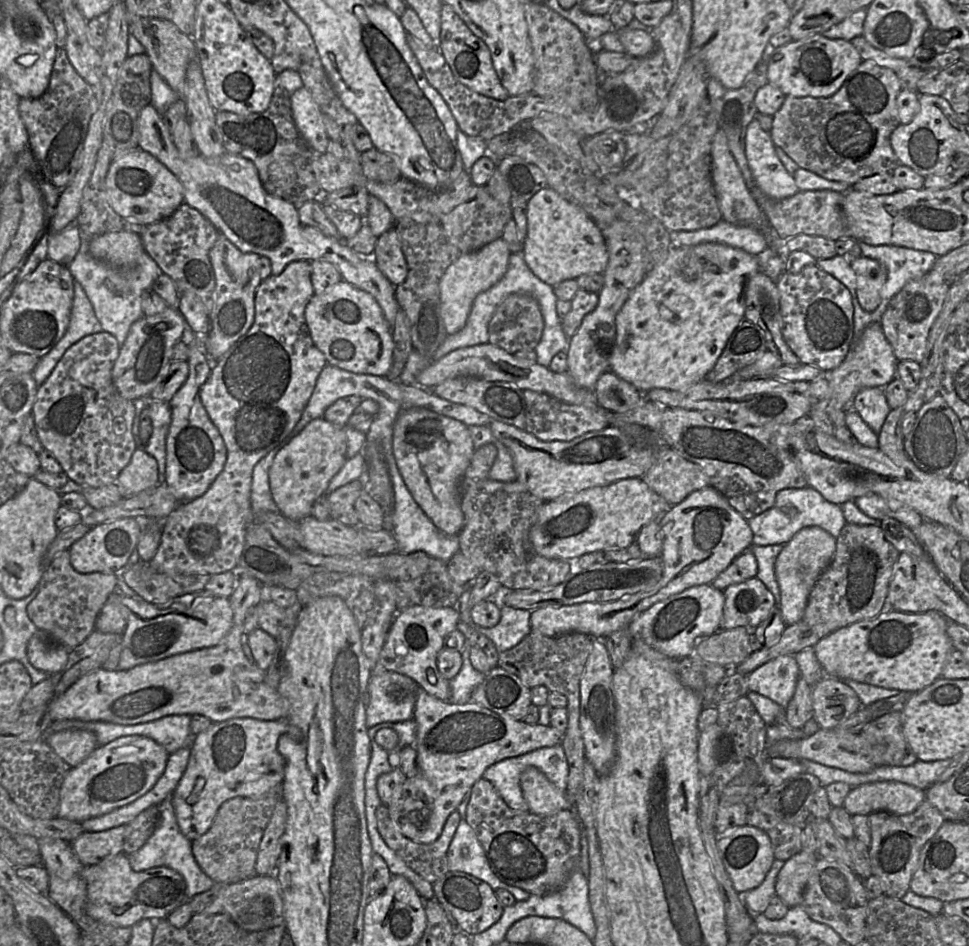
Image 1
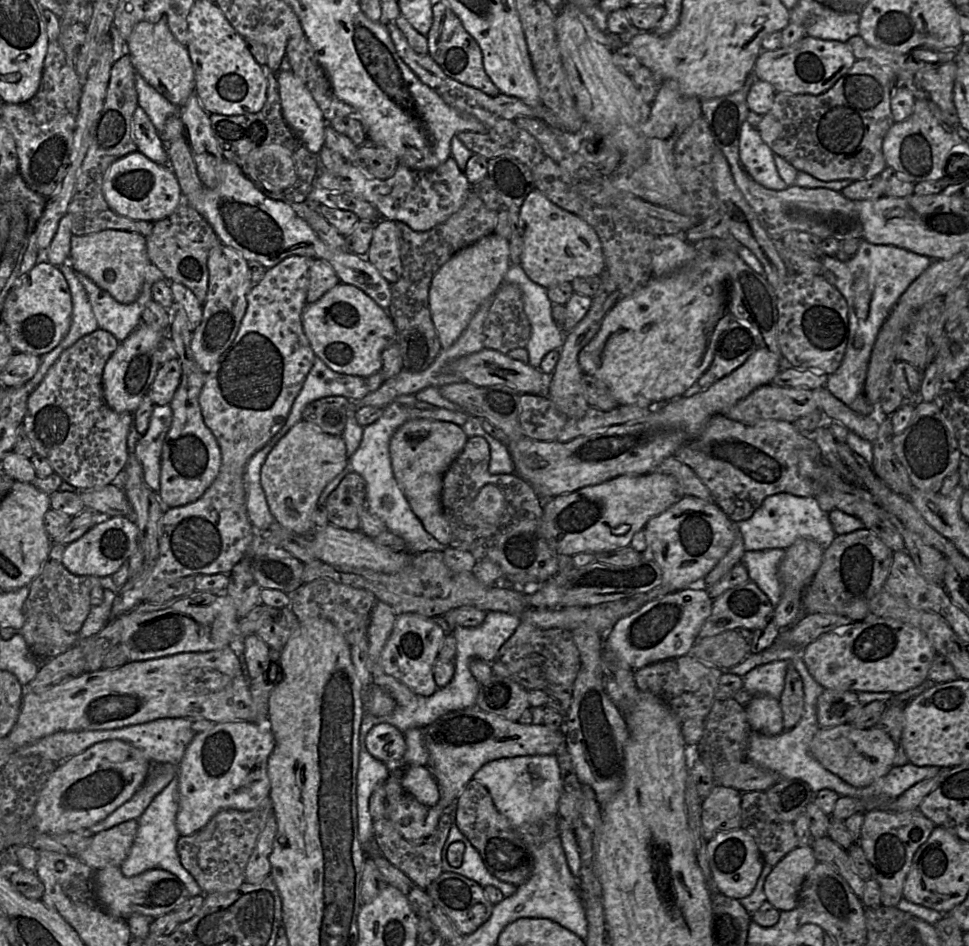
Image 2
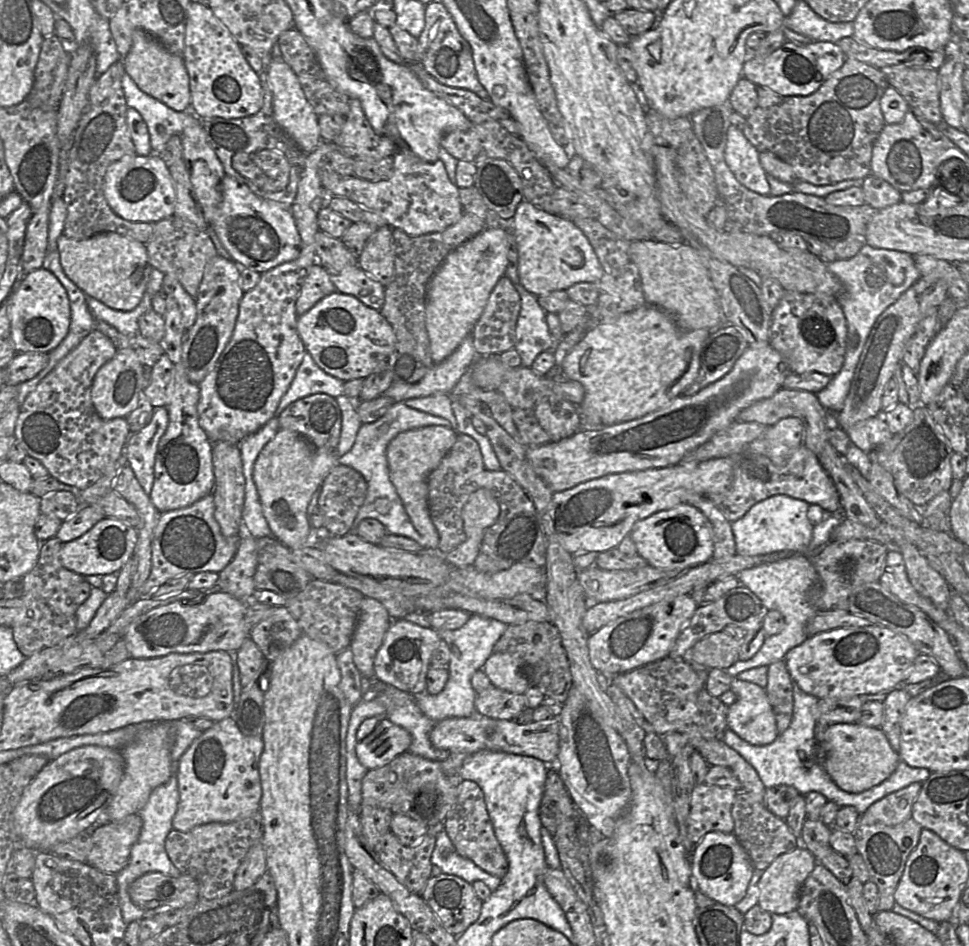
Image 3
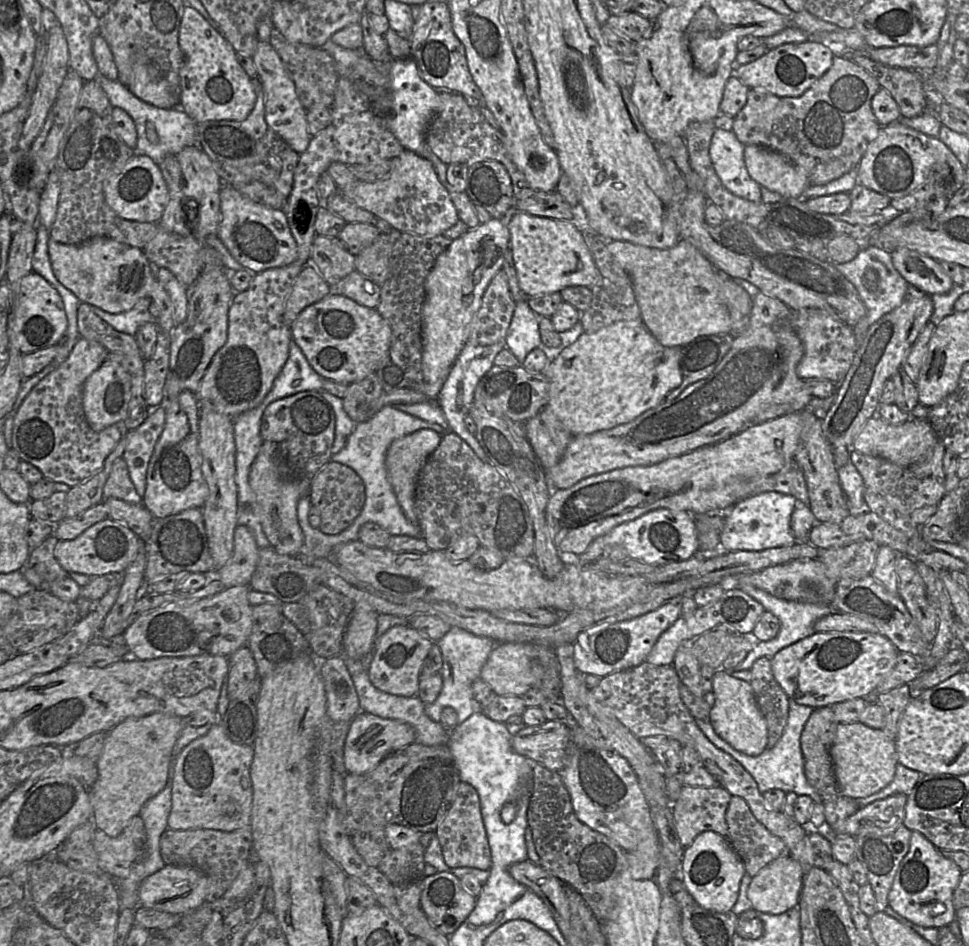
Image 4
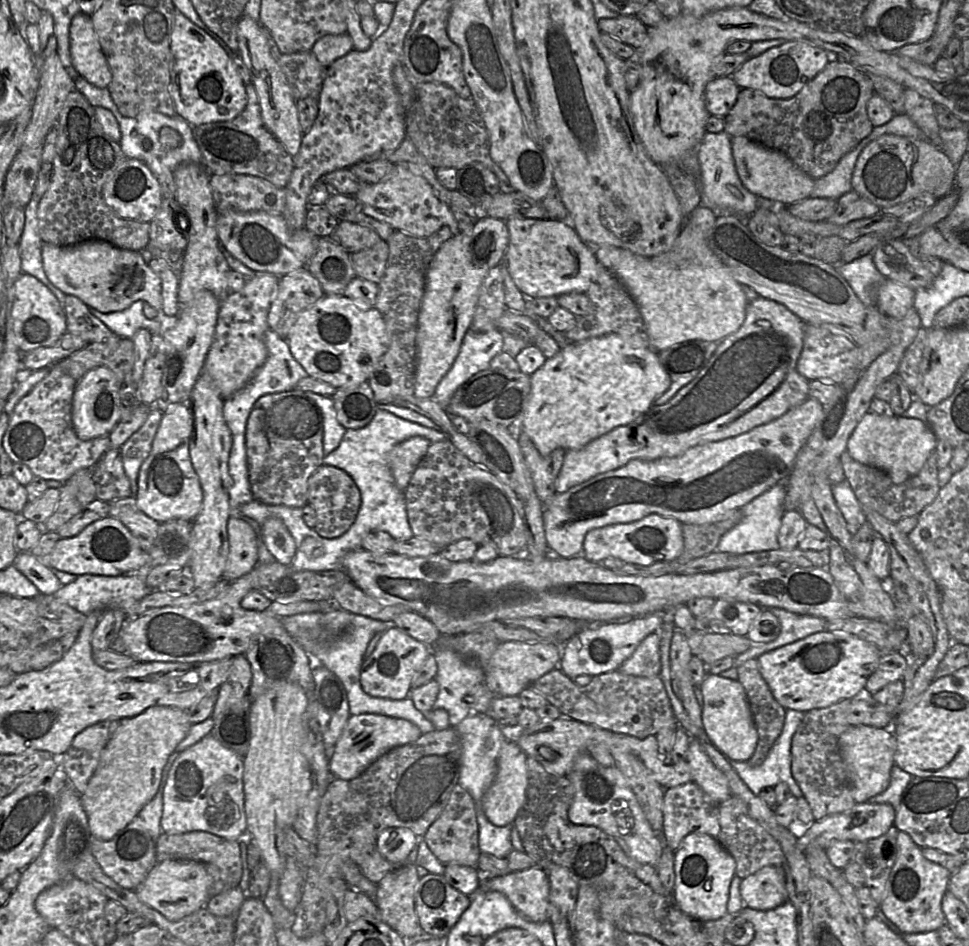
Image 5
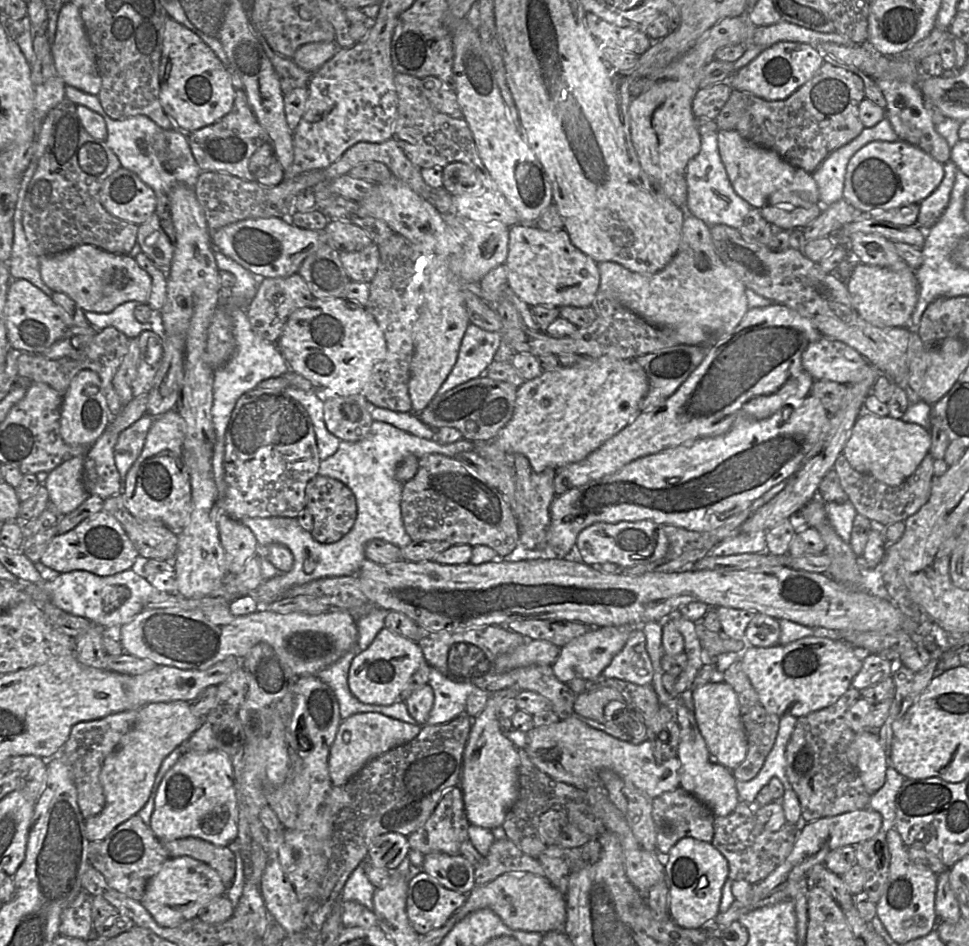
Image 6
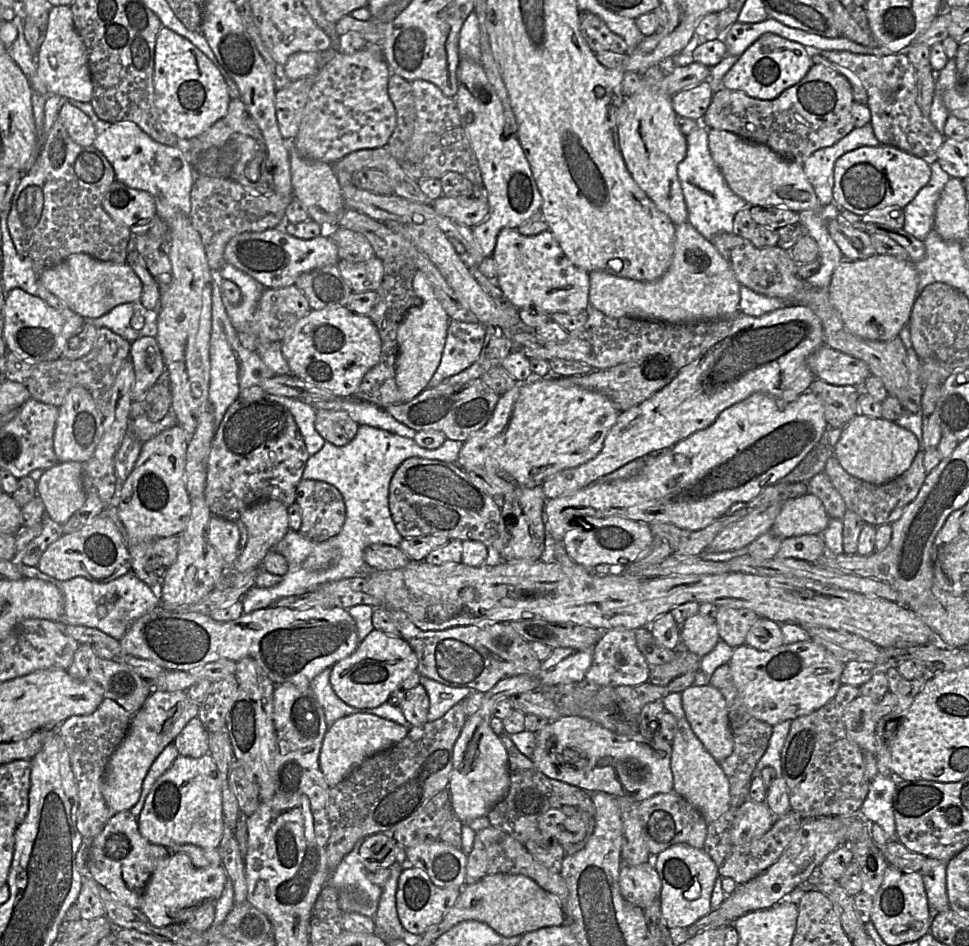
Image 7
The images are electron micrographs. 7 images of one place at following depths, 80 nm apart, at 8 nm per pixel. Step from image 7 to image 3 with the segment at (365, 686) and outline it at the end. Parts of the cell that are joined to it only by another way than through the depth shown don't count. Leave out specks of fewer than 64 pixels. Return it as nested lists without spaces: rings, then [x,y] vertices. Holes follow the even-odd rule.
[[[395,619],[375,656],[375,677],[388,686],[412,695],[426,693],[426,676],[431,667],[431,656],[440,641],[440,632],[431,627],[422,627],[404,619]]]

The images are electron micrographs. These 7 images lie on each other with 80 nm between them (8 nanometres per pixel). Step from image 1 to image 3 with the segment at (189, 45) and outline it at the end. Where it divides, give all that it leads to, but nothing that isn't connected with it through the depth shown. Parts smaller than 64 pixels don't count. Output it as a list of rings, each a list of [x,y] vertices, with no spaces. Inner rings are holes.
[[[142,29],[134,30],[131,47],[125,58],[124,70],[144,93],[176,111],[190,109],[189,75],[181,55],[170,53],[157,39]]]

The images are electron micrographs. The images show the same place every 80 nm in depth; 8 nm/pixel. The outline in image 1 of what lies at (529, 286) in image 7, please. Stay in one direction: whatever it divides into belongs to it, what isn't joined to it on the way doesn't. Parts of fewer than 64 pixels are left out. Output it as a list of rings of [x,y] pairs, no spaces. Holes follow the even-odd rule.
[[[550,187],[540,189],[528,202],[522,255],[531,271],[551,286],[584,274],[603,273],[610,256],[606,239],[592,218]]]

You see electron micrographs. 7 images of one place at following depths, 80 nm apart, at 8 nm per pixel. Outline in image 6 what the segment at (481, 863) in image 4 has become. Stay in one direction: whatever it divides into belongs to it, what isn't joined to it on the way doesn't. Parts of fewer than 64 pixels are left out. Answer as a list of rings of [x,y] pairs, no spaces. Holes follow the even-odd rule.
[[[459,785],[447,790],[424,826],[408,838],[411,850],[422,854],[460,854],[461,844],[469,839],[469,822],[464,806],[463,791]]]

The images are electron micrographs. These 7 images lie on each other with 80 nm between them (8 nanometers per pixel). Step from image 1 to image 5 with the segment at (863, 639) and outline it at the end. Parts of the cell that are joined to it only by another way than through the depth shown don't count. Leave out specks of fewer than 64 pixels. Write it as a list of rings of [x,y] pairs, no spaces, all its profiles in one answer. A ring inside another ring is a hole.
[[[823,631],[762,654],[757,658],[762,677],[785,708],[808,712],[856,697],[876,670],[882,652],[846,632]]]

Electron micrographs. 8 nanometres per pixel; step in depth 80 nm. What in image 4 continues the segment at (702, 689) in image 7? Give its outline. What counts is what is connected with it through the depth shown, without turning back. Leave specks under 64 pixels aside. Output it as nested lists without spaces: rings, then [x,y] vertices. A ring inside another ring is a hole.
[[[717,670],[712,678],[714,703],[709,722],[718,736],[735,750],[750,756],[757,756],[765,749],[768,741],[767,722],[761,713],[749,682]]]

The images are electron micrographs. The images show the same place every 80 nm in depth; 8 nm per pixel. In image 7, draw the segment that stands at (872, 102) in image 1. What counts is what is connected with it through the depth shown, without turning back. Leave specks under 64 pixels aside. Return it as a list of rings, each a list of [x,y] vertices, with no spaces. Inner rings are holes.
[[[813,64],[804,78],[772,100],[721,87],[714,93],[703,124],[709,129],[731,131],[767,145],[779,155],[802,163],[815,151],[832,146],[855,128],[851,115],[854,102],[851,83],[843,74],[823,64]]]

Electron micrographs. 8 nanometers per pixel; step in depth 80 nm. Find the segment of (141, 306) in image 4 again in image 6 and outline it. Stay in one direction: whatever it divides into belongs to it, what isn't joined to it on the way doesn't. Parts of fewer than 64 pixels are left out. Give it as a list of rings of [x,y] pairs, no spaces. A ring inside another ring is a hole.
[[[129,301],[118,306],[110,313],[97,314],[90,311],[84,313],[89,324],[98,331],[113,327],[130,340],[138,338],[146,331],[152,331],[163,337],[163,326],[161,325],[159,312],[153,311],[149,318],[149,323],[142,324],[138,322],[134,316],[134,310],[137,305],[137,302]]]

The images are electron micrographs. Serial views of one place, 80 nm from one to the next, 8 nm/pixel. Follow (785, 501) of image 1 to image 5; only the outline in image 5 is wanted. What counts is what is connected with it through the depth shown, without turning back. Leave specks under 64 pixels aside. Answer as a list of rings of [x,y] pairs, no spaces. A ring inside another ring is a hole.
[[[779,483],[746,504],[741,509],[740,522],[721,537],[716,551],[742,555],[779,549],[778,533],[785,513],[786,490],[787,484]]]

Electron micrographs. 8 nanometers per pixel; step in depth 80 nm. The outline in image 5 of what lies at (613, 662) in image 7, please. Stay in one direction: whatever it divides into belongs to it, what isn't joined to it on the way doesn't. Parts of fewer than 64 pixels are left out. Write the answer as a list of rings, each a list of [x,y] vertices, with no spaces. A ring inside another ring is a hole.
[[[653,633],[638,645],[634,653],[617,670],[626,675],[655,677],[659,675],[660,669],[659,637]]]

